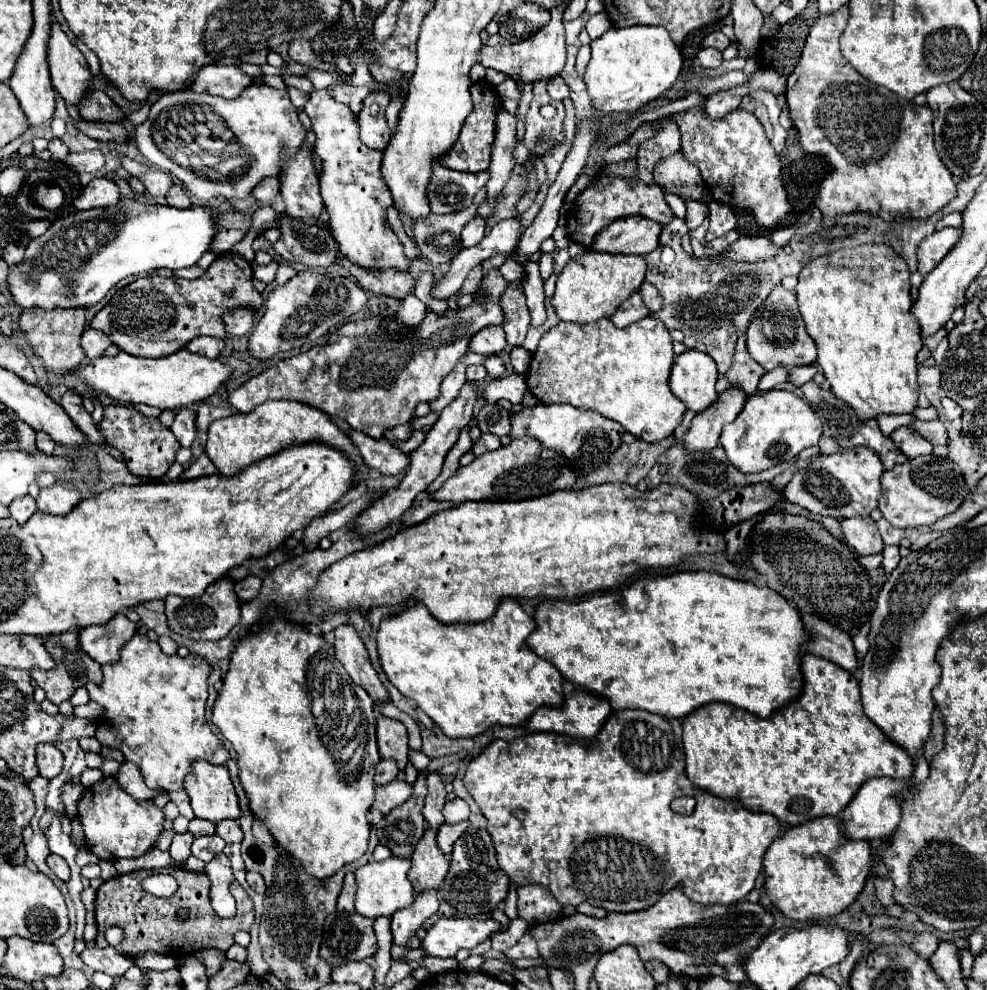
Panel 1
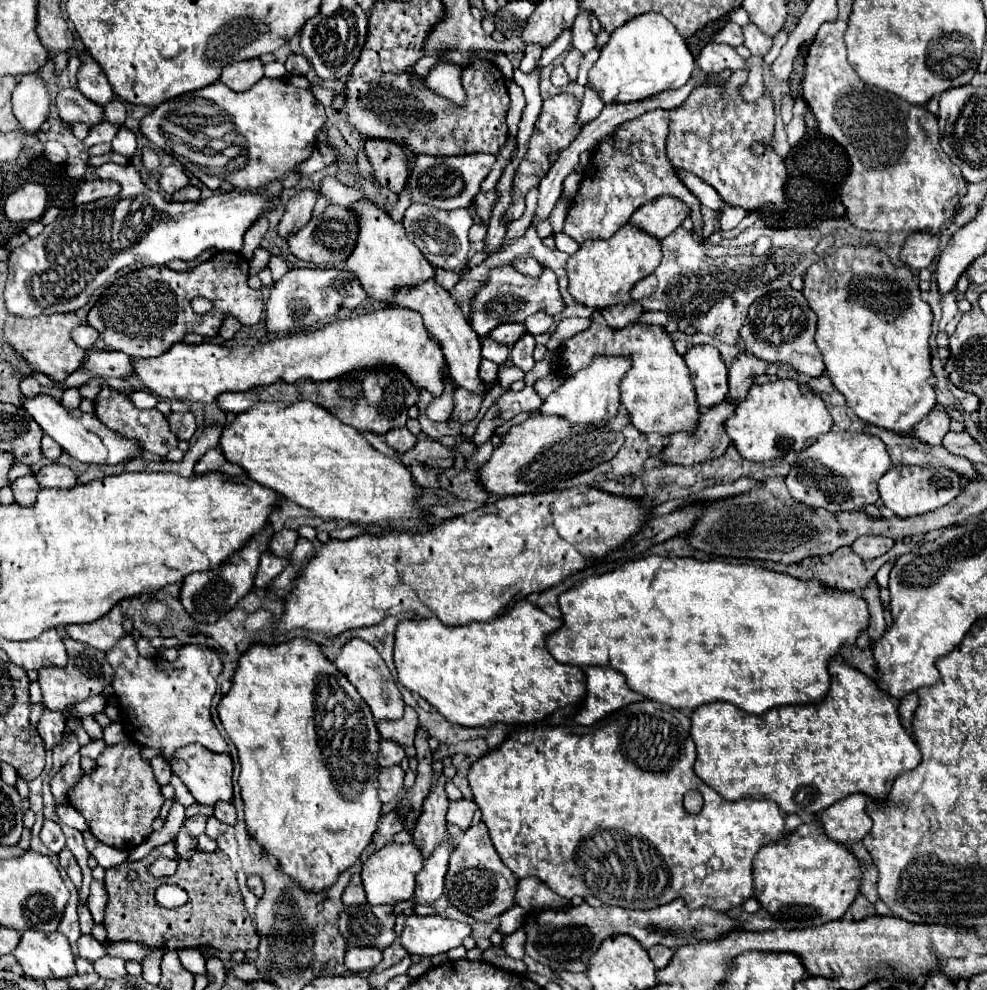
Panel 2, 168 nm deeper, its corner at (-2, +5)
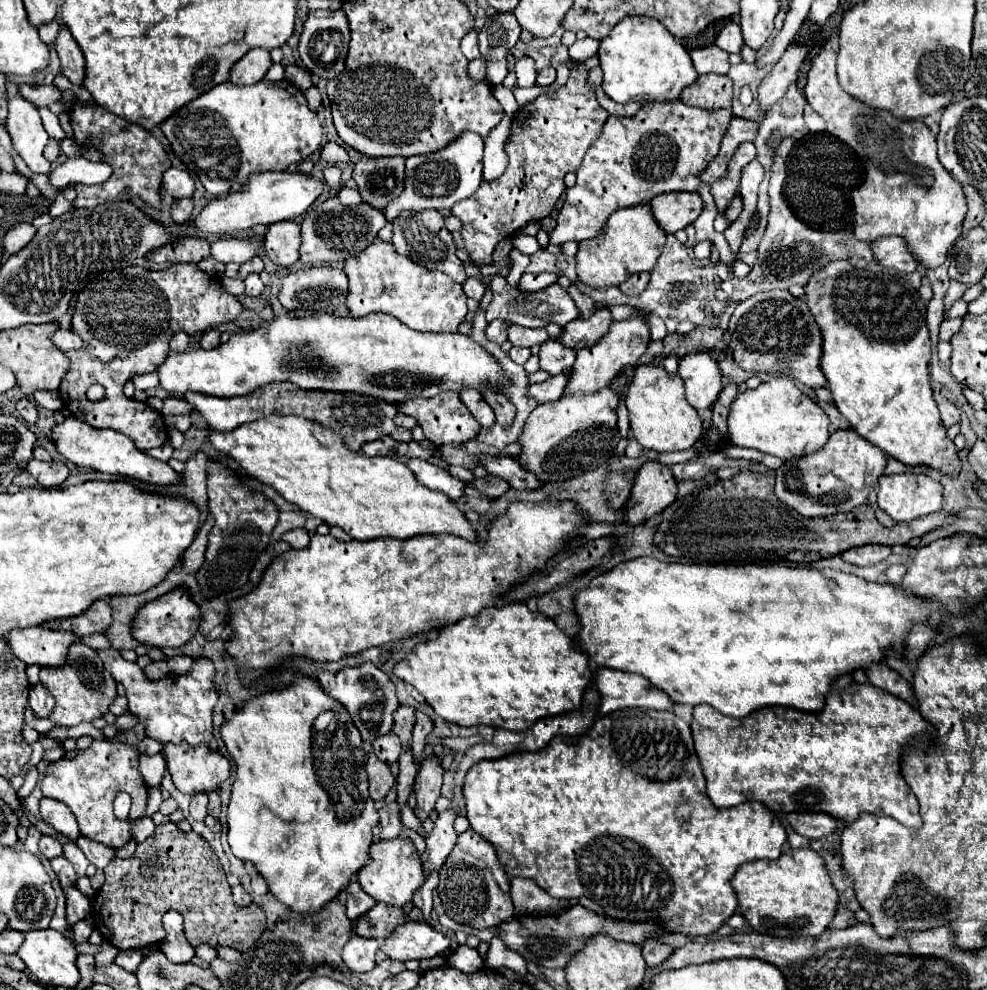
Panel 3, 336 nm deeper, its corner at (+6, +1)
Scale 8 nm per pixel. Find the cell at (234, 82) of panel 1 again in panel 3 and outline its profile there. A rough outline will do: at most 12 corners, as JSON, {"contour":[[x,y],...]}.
{"contour":[[263,48],[247,52],[229,82],[251,86],[265,78],[271,56]]}

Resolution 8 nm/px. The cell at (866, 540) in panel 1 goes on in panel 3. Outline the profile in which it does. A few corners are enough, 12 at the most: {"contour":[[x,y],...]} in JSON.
{"contour":[[869,544],[843,552],[855,566],[873,566],[891,554],[889,546]]}

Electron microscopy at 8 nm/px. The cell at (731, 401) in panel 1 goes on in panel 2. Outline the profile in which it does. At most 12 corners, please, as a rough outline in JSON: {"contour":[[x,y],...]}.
{"contour":[[735,400],[699,416],[693,432],[669,436],[663,458],[691,466],[721,456]]}

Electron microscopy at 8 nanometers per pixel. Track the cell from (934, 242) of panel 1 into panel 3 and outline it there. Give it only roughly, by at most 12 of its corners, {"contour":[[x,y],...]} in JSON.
{"contour":[[897,236],[873,240],[881,266],[909,274],[919,266]]}

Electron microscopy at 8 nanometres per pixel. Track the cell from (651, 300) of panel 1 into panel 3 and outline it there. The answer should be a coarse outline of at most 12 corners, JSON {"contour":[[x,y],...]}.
{"contour":[[637,272],[619,288],[639,296],[649,284],[649,272]]}

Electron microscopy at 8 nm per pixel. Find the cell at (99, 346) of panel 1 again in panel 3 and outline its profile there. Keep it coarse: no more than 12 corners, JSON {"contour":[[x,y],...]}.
{"contour":[[57,330],[51,340],[61,352],[83,346],[75,332]]}

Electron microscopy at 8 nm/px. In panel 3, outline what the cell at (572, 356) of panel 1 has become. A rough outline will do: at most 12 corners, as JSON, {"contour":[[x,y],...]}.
{"contour":[[663,366],[635,368],[631,432],[655,452],[701,440],[685,386]]}

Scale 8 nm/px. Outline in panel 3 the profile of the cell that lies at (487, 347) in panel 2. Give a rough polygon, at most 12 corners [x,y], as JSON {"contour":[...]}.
{"contour":[[493,320],[487,326],[487,338],[507,342],[507,328],[511,322]]}

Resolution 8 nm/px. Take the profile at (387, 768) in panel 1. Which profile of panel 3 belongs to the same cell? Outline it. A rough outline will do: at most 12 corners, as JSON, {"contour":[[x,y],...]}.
{"contour":[[395,734],[375,738],[373,752],[385,764],[399,758],[401,742]]}

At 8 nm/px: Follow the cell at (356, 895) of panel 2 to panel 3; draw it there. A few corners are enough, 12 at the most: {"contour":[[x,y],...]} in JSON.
{"contour":[[353,878],[347,886],[347,916],[361,918],[377,902]]}

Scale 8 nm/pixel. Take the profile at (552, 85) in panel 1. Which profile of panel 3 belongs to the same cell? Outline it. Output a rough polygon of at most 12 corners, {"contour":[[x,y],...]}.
{"contour":[[545,66],[537,72],[537,86],[555,82],[555,68]]}

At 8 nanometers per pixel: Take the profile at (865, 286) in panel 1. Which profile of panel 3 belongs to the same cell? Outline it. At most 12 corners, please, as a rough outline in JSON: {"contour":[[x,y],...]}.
{"contour":[[847,260],[805,286],[851,428],[951,478],[927,304]]}

